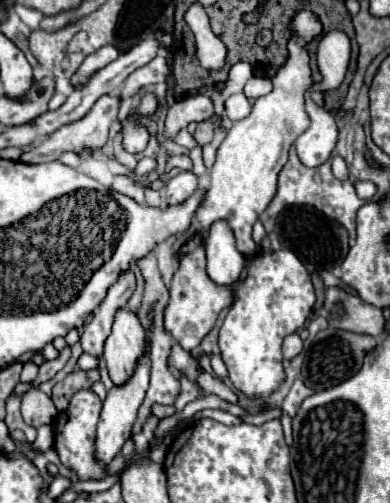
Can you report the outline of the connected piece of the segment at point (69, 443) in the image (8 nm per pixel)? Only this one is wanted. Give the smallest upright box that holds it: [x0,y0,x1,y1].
[53,390,107,480]

